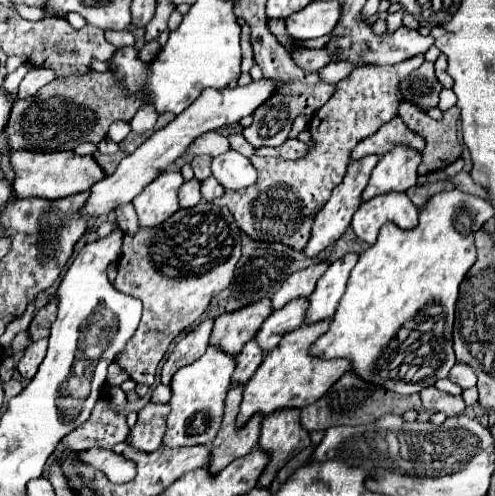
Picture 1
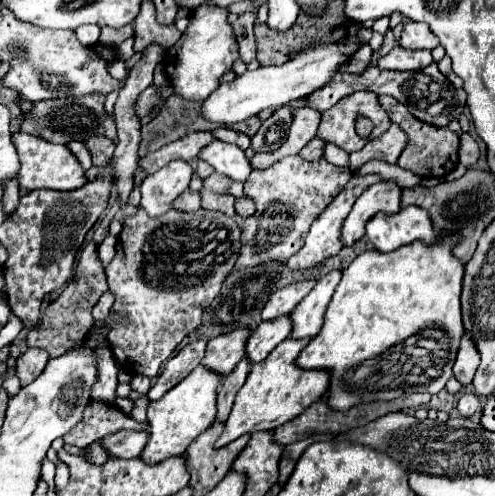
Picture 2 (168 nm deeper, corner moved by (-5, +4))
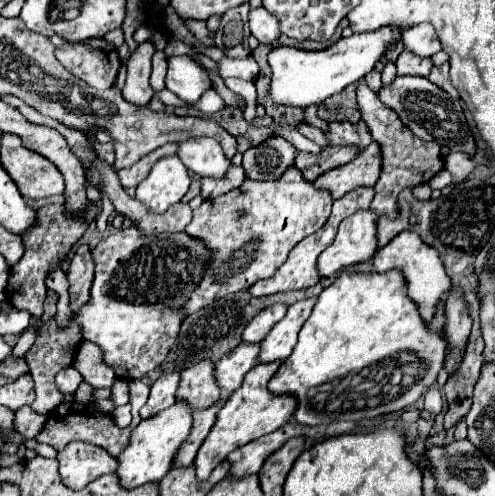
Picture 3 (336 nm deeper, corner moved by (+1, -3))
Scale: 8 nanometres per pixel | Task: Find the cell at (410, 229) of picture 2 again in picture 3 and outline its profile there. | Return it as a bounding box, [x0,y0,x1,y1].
[372,231,452,321]

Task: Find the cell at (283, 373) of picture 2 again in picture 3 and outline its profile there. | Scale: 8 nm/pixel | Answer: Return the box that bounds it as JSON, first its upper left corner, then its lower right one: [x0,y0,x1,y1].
[194,363,296,479]

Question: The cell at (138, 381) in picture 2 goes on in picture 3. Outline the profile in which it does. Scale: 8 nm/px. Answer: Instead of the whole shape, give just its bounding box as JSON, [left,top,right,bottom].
[110,379,128,407]

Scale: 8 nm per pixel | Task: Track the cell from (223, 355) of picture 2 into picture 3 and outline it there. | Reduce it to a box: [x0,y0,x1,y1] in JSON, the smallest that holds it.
[176,361,222,411]

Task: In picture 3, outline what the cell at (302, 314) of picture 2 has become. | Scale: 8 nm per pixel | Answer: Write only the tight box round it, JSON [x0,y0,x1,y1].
[258,297,316,363]

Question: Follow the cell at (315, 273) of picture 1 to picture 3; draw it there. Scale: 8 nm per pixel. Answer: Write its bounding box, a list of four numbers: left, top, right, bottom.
[242,305,286,343]

